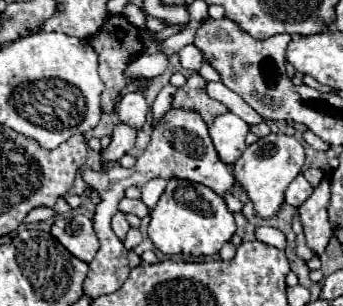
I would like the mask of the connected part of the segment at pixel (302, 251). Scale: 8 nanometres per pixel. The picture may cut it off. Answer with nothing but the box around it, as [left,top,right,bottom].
[293,211,315,261]

